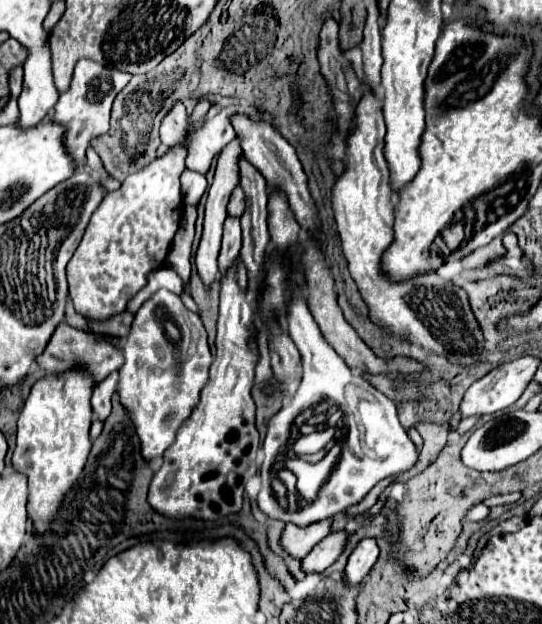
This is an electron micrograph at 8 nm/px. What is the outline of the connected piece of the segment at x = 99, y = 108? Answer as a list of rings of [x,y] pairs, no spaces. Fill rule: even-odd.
[[[80,59],[76,63],[72,83],[70,83],[68,91],[60,93],[60,99],[54,105],[56,115],[52,119],[68,127],[66,147],[68,147],[70,155],[74,155],[74,163],[76,163],[78,169],[82,169],[82,163],[84,163],[86,149],[88,149],[90,141],[108,131],[112,101],[114,101],[116,93],[120,93],[120,89],[126,87],[130,77],[132,77],[130,73],[124,73],[124,71],[118,71],[118,69],[112,69],[112,67],[104,67],[104,65],[100,65],[96,61],[90,61],[90,59]]]

